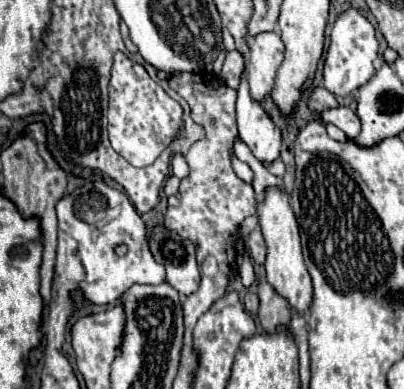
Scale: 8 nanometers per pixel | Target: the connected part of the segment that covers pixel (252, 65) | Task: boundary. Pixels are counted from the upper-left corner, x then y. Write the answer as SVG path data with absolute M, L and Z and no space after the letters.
M278 32L256 34L250 42L250 56L246 60L250 94L254 100L264 100L270 94L276 70L284 58L284 42Z

